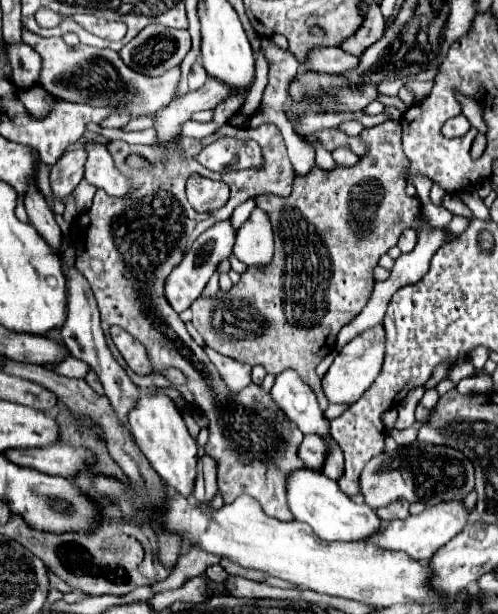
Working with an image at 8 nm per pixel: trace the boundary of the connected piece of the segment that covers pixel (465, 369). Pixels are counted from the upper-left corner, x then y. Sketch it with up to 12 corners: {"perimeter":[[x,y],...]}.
{"perimeter":[[469,362],[459,364],[447,374],[451,382],[459,380],[475,374]]}

